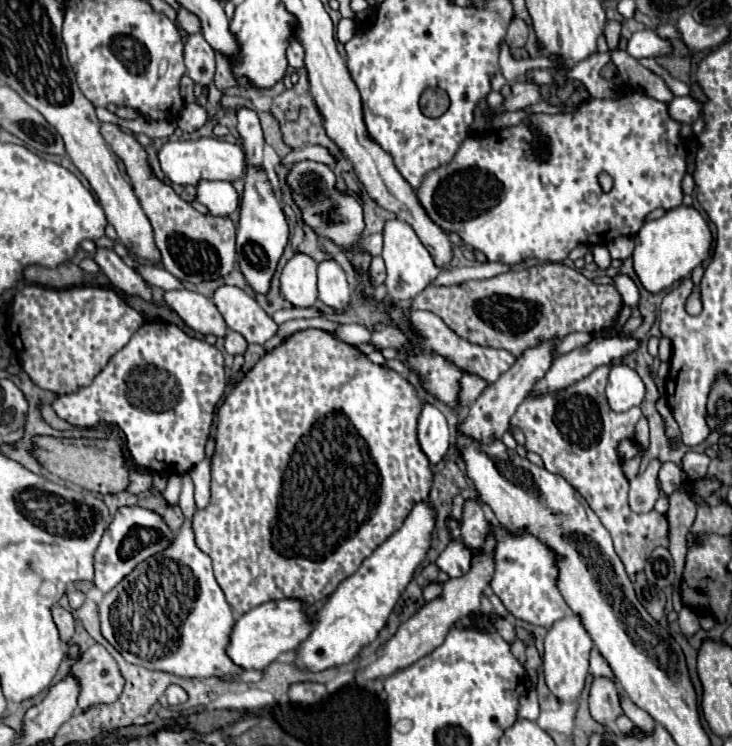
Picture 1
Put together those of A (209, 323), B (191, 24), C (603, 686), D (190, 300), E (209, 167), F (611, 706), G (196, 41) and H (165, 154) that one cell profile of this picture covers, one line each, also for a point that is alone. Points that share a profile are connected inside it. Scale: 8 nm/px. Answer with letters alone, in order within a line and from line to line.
A D
B
C F
E H
G

